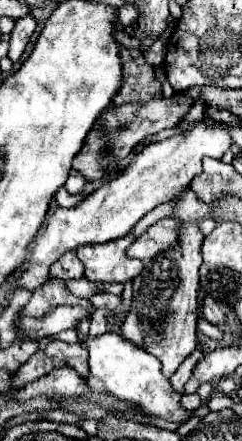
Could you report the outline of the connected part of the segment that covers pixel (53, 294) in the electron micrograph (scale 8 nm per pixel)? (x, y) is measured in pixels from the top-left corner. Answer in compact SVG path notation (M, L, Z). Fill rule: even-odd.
M48 279L44 285L40 285L38 289L34 289L32 293L32 299L28 301L28 305L22 309L24 315L30 315L30 307L48 307L48 309L54 309L54 305L82 305L84 309L88 309L88 313L92 315L94 307L90 305L90 301L86 299L78 299L74 297L64 281L58 281L58 279Z

